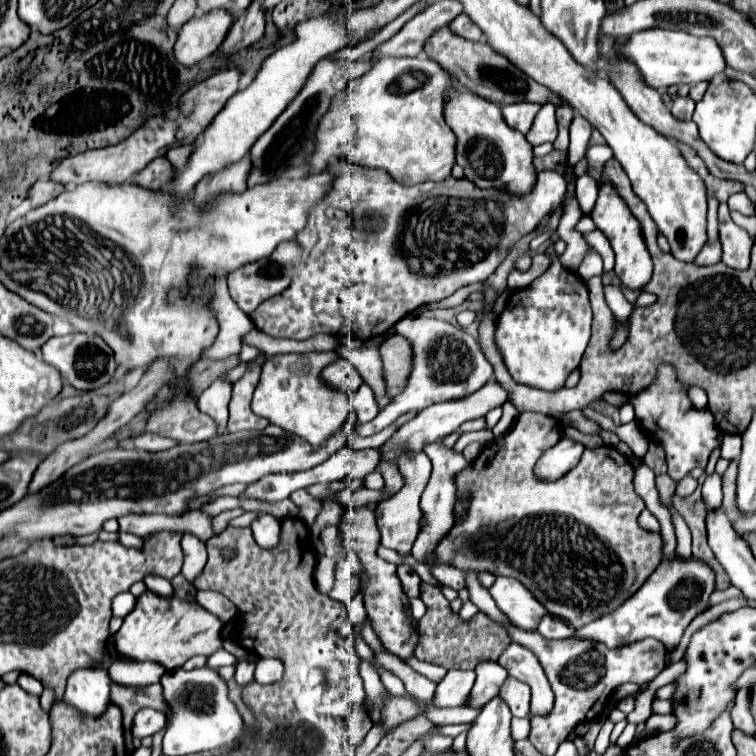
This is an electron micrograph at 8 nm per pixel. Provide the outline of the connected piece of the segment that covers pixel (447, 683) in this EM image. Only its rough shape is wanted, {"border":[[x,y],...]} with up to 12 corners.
{"border":[[448,670],[438,682],[434,708],[462,706],[474,686],[472,670]]}

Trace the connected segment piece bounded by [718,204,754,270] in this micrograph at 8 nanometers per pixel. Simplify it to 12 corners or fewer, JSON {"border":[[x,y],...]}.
{"border":[[720,204],[722,262],[748,268],[752,238]]}

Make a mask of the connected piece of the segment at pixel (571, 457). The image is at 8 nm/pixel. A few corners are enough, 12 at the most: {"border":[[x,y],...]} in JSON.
{"border":[[562,436],[542,452],[534,476],[558,480],[580,462],[582,444]]}

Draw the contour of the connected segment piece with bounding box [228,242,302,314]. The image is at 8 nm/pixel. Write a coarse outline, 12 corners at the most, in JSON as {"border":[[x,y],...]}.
{"border":[[284,242],[272,256],[228,274],[232,300],[250,314],[292,282],[302,250]]}

